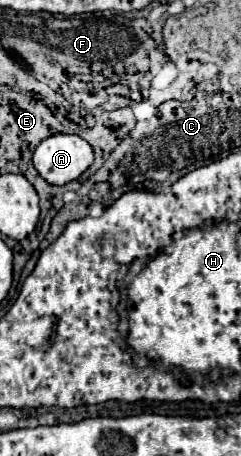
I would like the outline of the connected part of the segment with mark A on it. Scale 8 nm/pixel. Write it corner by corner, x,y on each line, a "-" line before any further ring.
51,135
33,153
33,165
51,185
65,185
83,175
93,163
91,145
79,135

